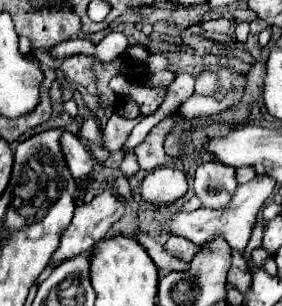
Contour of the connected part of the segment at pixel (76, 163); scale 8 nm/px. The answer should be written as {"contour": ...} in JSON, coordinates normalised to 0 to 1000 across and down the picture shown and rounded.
{"contour":[[[223,431],[209,451],[216,471],[216,497],[230,510],[238,549],[252,556],[266,588],[309,582],[330,562],[330,516],[323,503],[301,490],[301,477],[280,464],[280,451],[252,431]]]}

